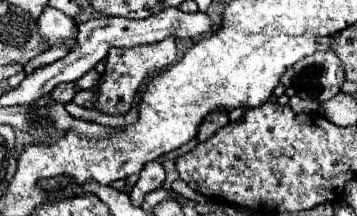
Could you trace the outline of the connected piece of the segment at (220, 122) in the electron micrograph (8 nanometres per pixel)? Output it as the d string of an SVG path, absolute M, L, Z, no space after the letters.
M216 110L214 114L208 114L206 116L206 122L198 128L200 142L206 142L218 128L226 126L226 122L228 122L228 112L226 110Z

